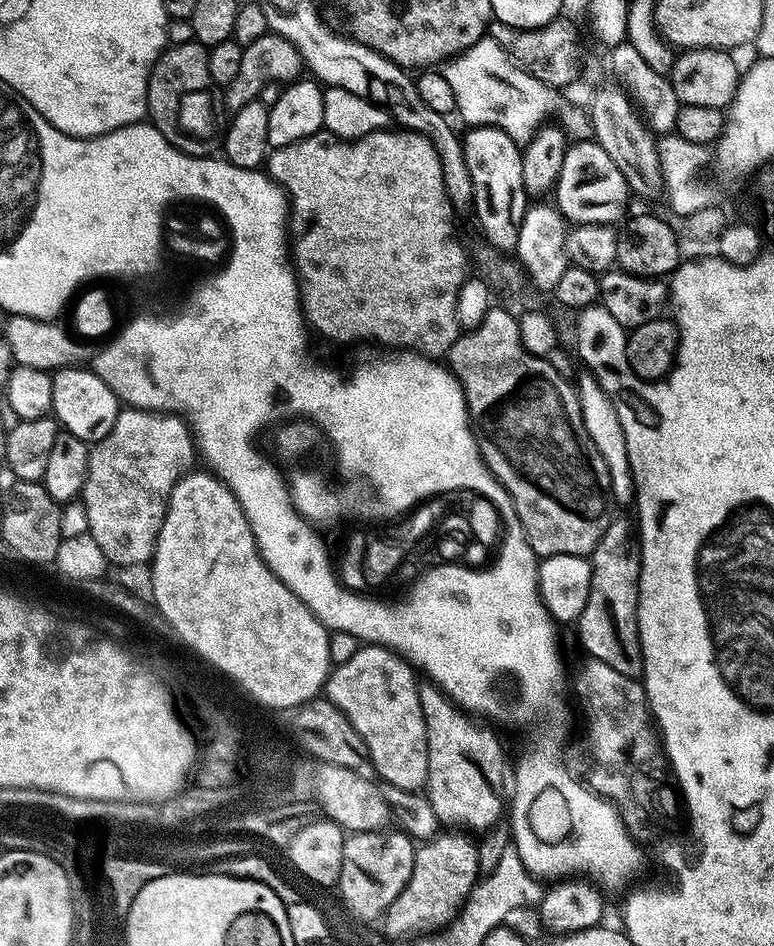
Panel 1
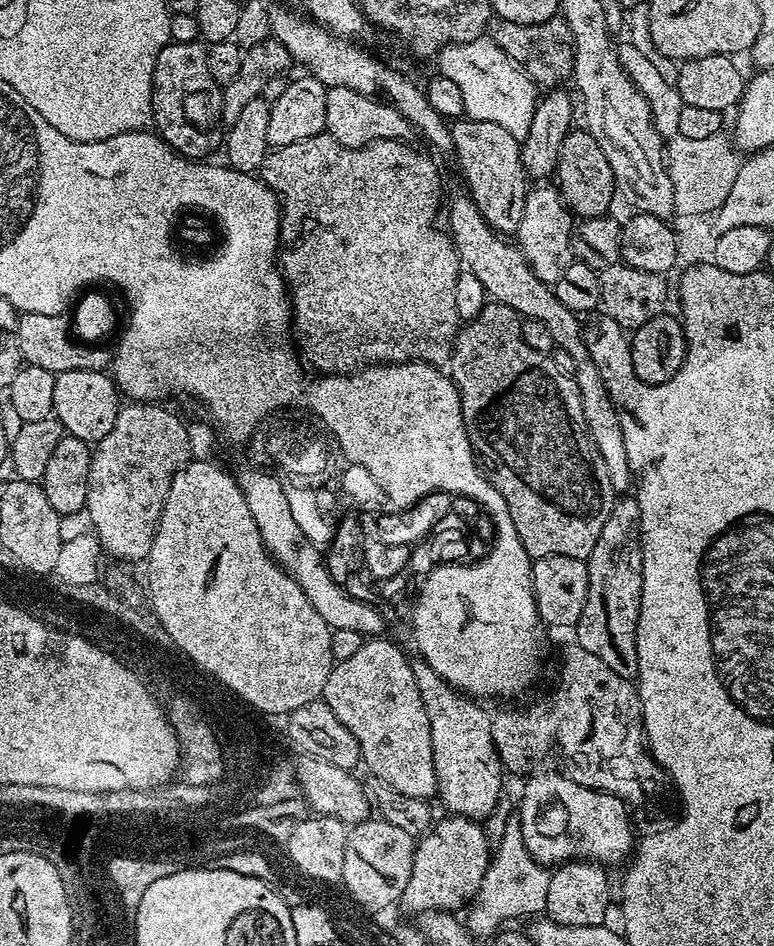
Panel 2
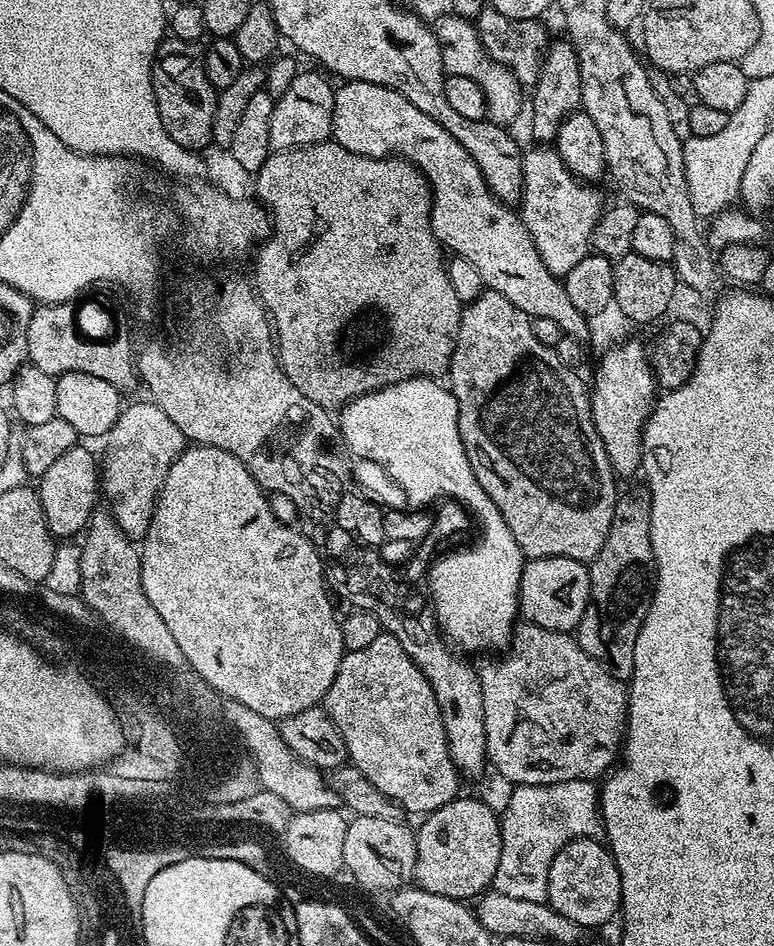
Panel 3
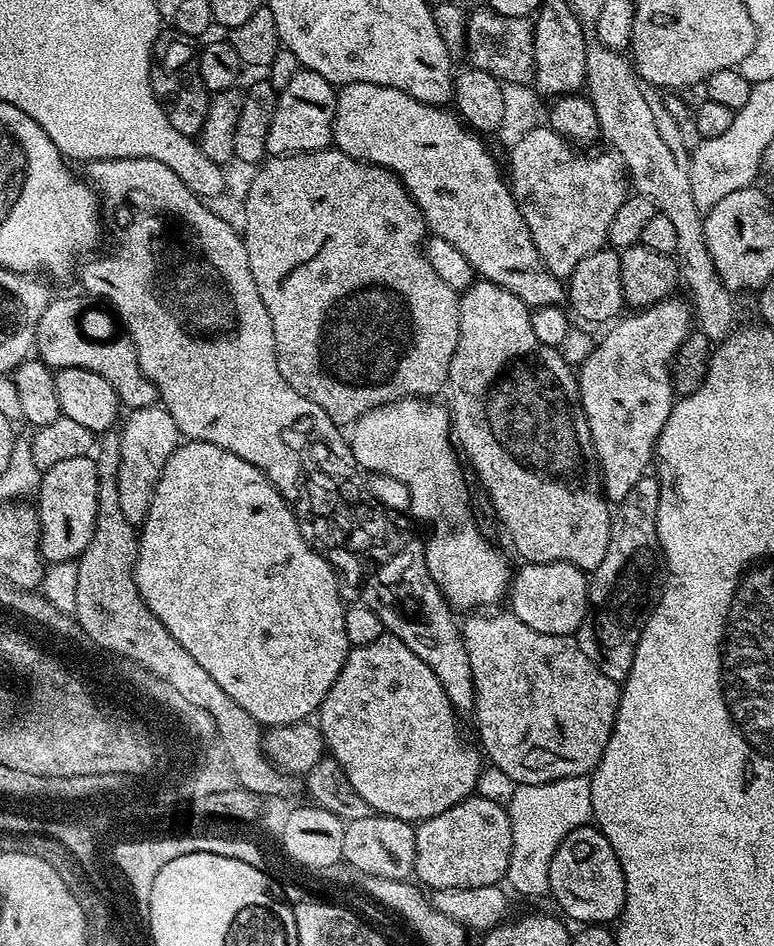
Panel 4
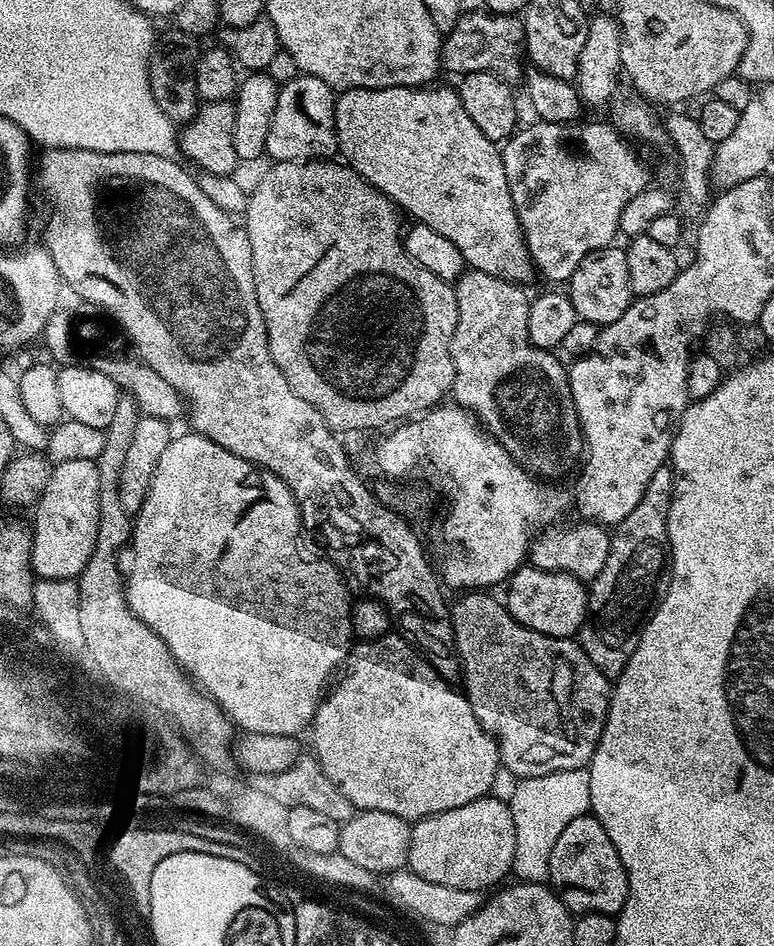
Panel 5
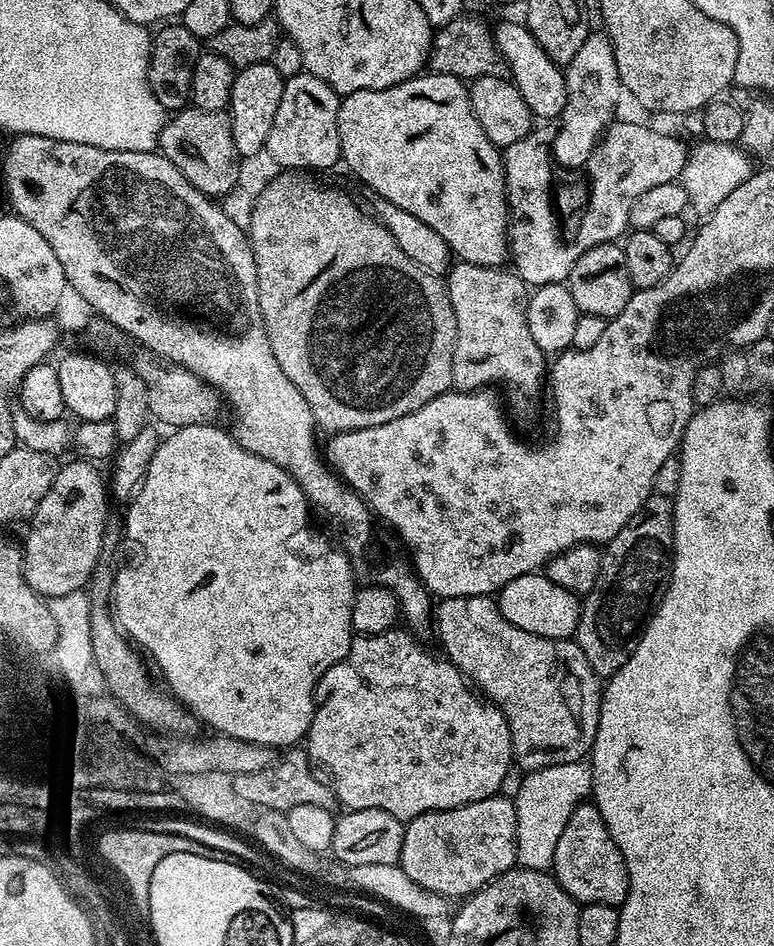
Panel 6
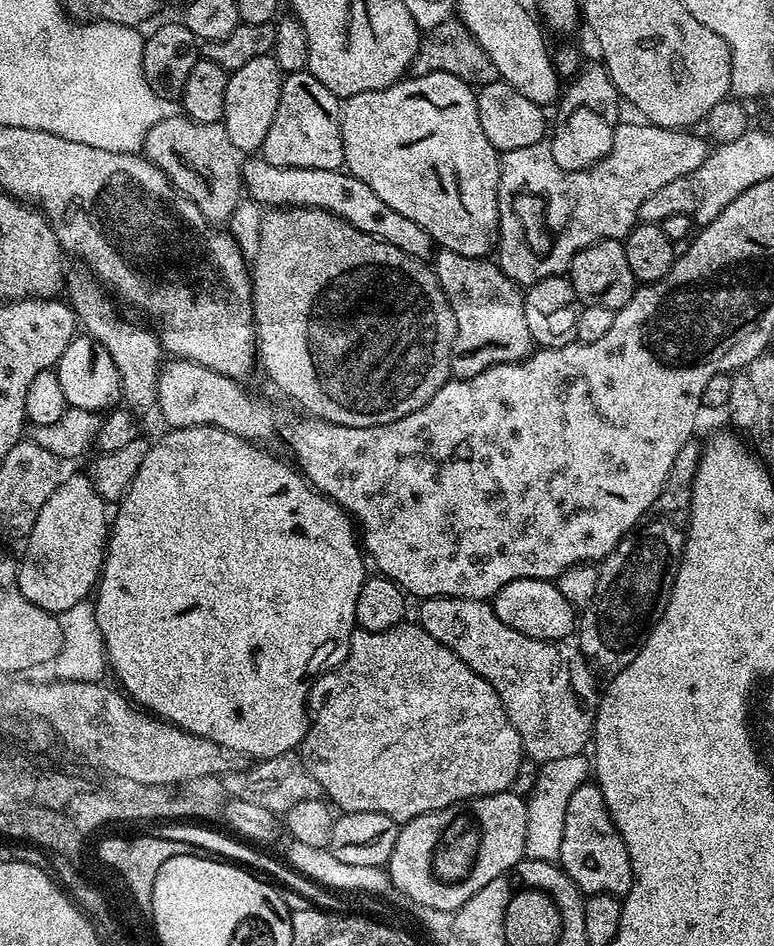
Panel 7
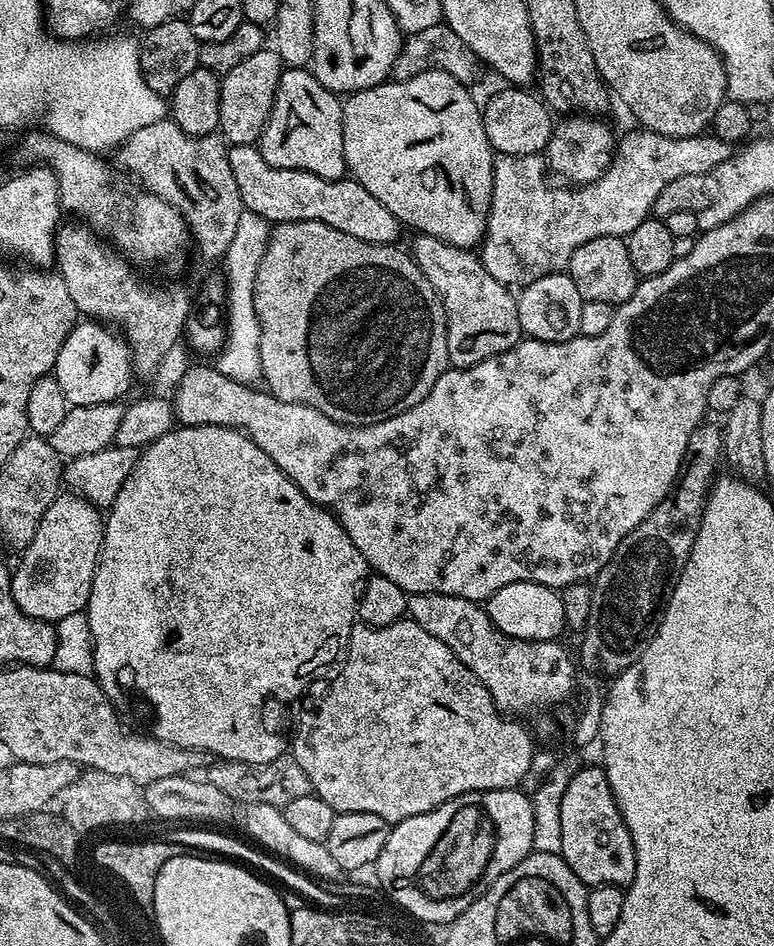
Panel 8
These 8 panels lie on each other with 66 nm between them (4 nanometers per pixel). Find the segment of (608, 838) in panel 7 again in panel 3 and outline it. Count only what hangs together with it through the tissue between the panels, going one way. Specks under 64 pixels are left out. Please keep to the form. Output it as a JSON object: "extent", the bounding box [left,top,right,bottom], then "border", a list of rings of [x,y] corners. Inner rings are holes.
{"extent":[547,838,622,930],"border":[[[596,838],[574,839],[557,854],[550,866],[547,903],[584,930],[606,923],[615,912],[617,915],[622,904],[616,860],[601,841],[600,844]]]}

